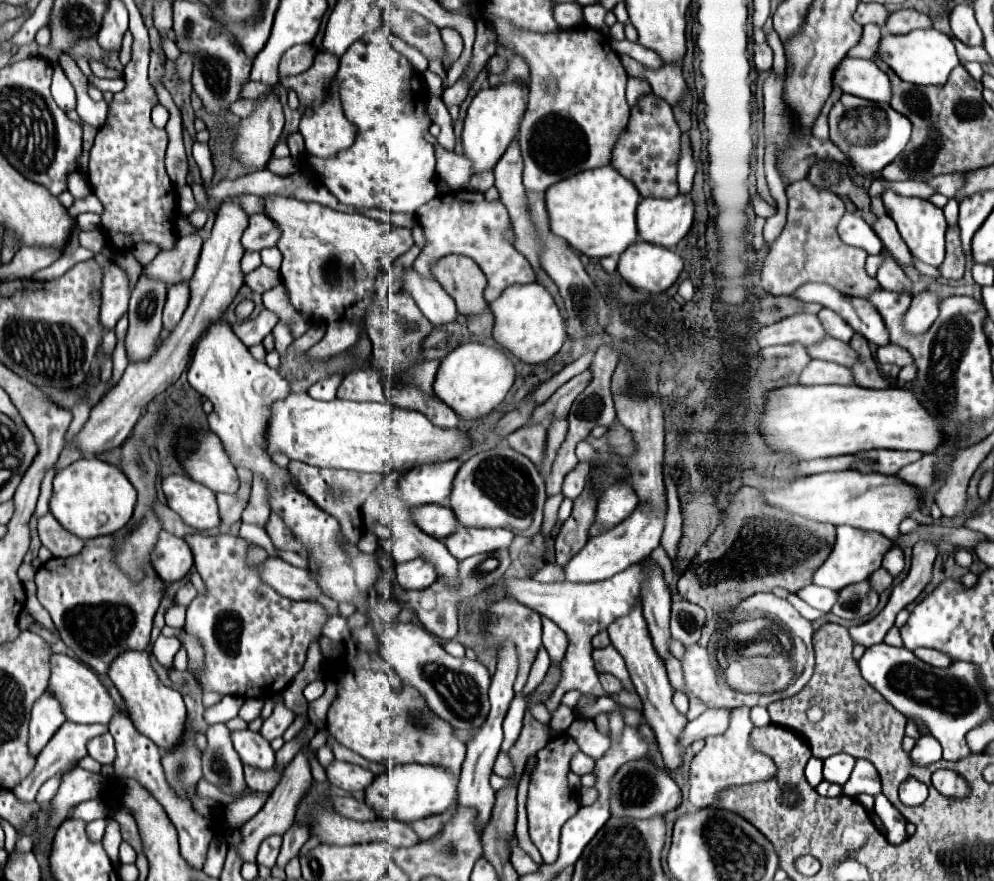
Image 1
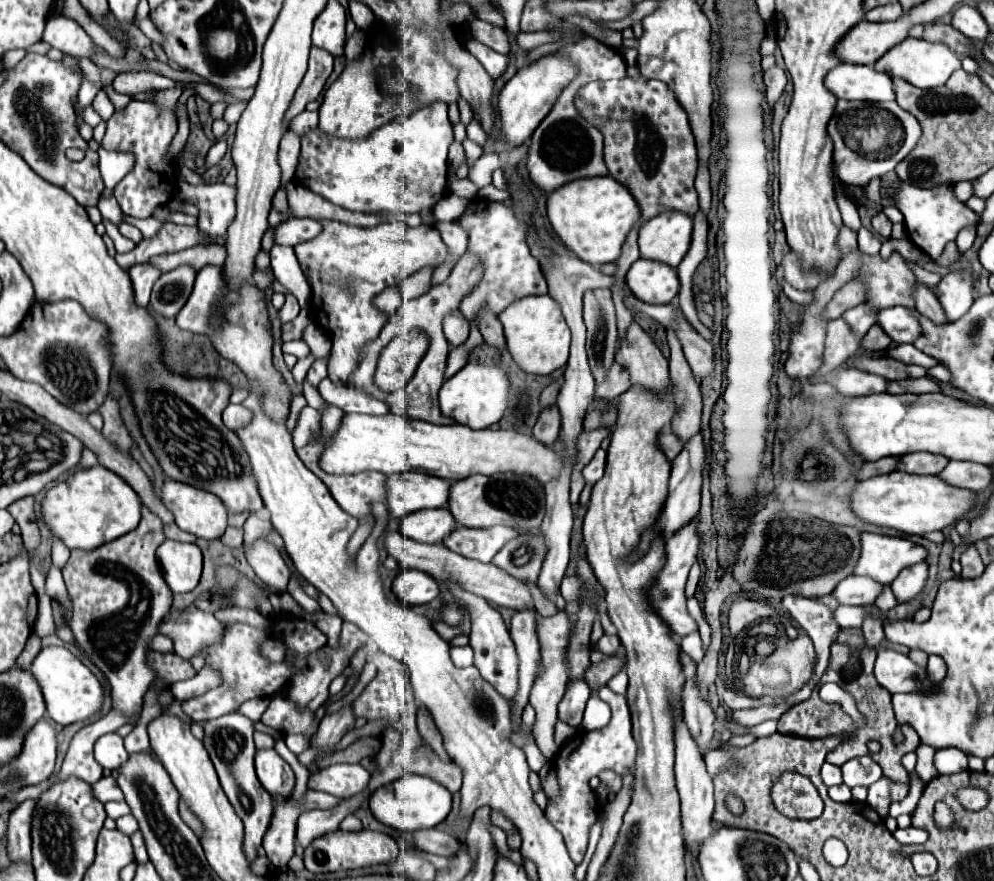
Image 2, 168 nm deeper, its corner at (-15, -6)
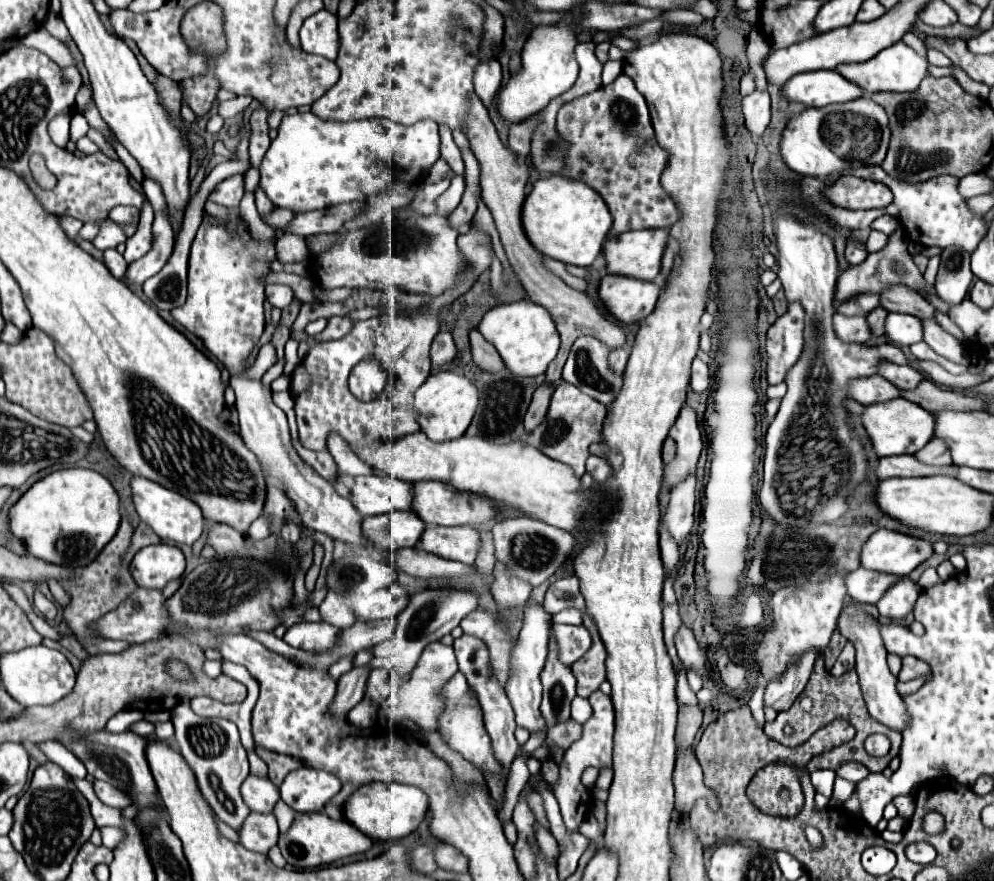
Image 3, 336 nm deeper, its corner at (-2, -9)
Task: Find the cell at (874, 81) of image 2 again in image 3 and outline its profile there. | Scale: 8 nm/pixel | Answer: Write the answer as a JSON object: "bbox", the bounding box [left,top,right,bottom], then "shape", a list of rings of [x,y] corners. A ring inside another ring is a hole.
{"bbox":[782,70,864,108],"shape":[[[814,70],[790,78],[782,86],[782,96],[788,102],[798,102],[806,108],[822,108],[828,104],[850,102],[864,96],[864,92],[836,70]]]}

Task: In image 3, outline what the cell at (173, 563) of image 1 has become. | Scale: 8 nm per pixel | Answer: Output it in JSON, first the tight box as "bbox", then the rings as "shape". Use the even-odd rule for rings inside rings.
{"bbox":[130,542,186,590],"shape":[[[166,542],[142,548],[130,564],[130,572],[136,584],[154,590],[160,590],[162,586],[166,586],[166,582],[182,576],[184,568],[186,560],[182,550]]]}

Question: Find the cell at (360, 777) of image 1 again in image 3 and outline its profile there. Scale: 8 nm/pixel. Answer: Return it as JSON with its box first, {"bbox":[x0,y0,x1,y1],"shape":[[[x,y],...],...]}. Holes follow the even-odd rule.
{"bbox":[280,768,342,812],"shape":[[[298,768],[286,774],[280,784],[280,798],[296,812],[318,812],[330,802],[342,784],[334,774],[314,768]]]}

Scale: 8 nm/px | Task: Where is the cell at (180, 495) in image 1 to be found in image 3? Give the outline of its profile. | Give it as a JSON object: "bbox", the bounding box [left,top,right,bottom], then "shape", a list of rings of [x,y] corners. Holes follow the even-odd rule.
{"bbox":[130,476,204,546],"shape":[[[134,476],[130,480],[130,488],[132,488],[132,502],[134,502],[134,508],[140,516],[140,520],[146,522],[162,540],[172,540],[178,544],[192,546],[200,538],[200,534],[204,530],[204,516],[194,502],[180,496],[178,492],[172,492],[172,490],[168,490],[148,478],[140,478],[140,476]]]}

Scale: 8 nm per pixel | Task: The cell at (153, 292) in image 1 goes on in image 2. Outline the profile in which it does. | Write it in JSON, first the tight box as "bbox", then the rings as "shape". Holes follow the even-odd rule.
{"bbox":[149,265,195,317],"shape":[[[187,265],[163,273],[153,285],[149,307],[163,317],[175,317],[193,291],[195,275],[195,269]]]}

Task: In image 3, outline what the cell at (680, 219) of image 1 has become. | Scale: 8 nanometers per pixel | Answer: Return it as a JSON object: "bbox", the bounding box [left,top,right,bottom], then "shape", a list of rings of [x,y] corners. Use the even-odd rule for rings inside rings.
{"bbox":[604,228,668,280],"shape":[[[662,228],[654,230],[634,230],[634,232],[622,232],[616,236],[610,236],[604,242],[606,254],[606,272],[608,274],[620,274],[620,276],[632,276],[638,280],[656,280],[660,272],[660,262],[664,254],[664,246],[668,242],[668,232]]]}

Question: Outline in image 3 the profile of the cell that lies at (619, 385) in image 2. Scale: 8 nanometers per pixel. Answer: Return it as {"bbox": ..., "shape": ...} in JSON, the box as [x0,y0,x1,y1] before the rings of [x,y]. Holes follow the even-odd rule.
{"bbox":[610,346,630,372],"shape":[[[622,346],[622,348],[612,350],[612,352],[610,352],[610,366],[612,366],[616,372],[624,370],[624,366],[626,366],[626,362],[628,362],[628,356],[630,356],[630,348],[628,348],[628,346]]]}

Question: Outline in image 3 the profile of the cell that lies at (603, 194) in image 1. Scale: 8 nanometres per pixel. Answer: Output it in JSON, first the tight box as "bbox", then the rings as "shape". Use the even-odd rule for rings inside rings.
{"bbox":[522,174,612,268],"shape":[[[550,174],[548,178],[536,180],[532,192],[526,196],[526,200],[522,204],[522,228],[524,228],[524,234],[528,236],[530,244],[534,244],[538,252],[542,250],[544,256],[560,260],[564,264],[574,264],[574,266],[586,268],[602,252],[602,244],[612,228],[612,218],[606,208],[606,202],[602,202],[602,196],[598,192],[590,190],[590,186],[586,186],[582,182],[570,182],[568,178],[562,178],[560,174]]]}

